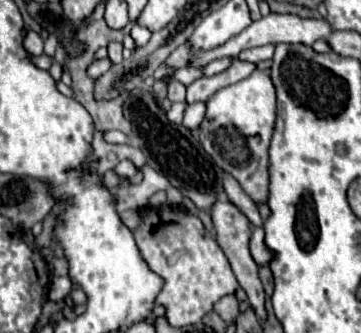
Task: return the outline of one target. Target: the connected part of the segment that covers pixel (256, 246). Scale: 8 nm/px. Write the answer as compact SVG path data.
M255 228L251 234L251 256L257 264L261 266L269 266L269 262L273 260L273 256L269 254L269 248L265 246L265 232L263 228Z

